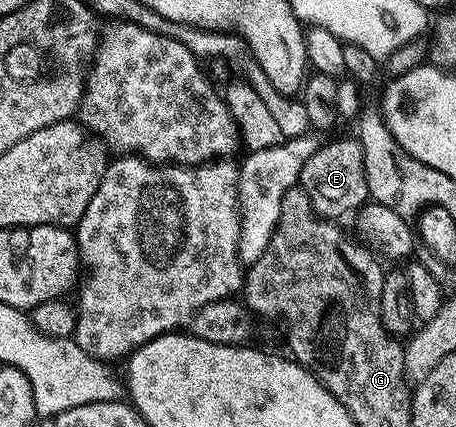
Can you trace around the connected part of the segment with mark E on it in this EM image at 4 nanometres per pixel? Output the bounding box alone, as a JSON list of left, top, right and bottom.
[298,139,369,219]

